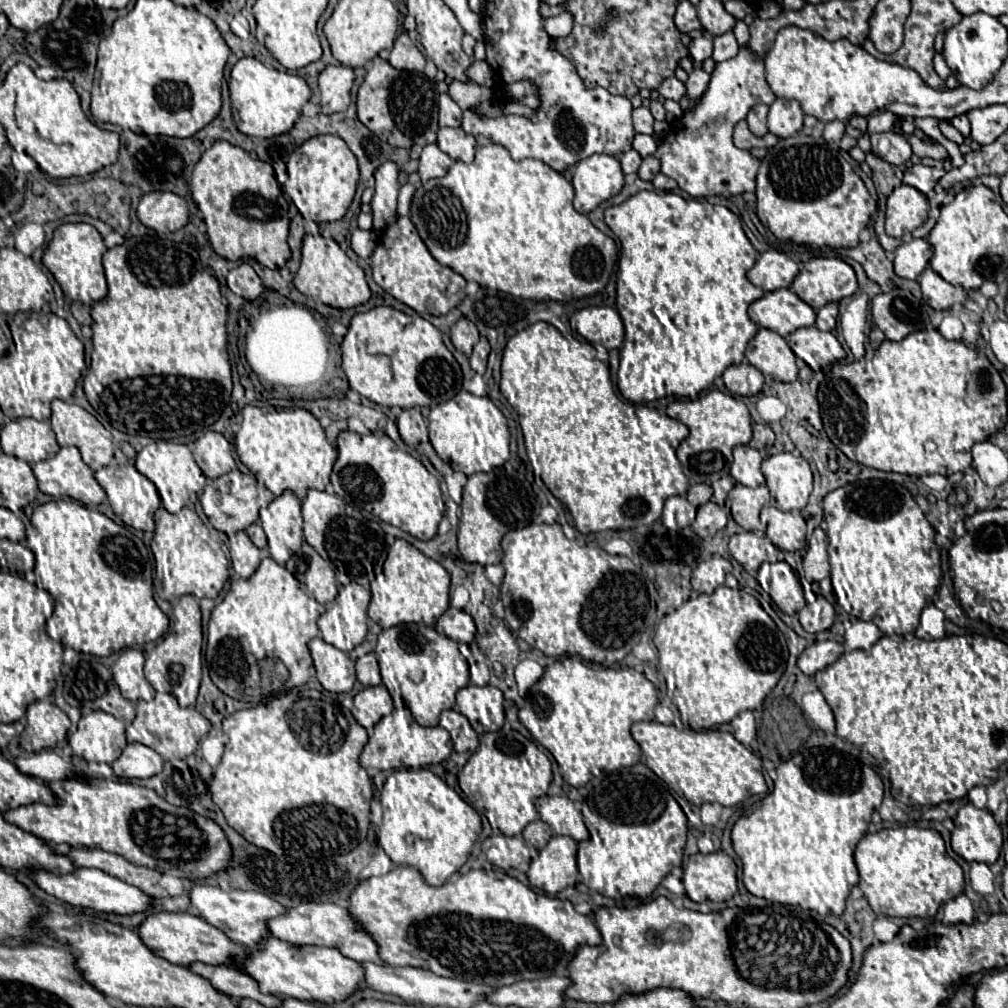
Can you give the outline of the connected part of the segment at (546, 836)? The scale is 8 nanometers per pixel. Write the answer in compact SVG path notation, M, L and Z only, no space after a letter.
M536 819L534 823L530 823L530 825L524 829L522 837L524 837L524 841L526 841L528 845L532 845L532 847L536 847L536 849L542 849L542 847L550 841L552 829L550 829L544 821Z

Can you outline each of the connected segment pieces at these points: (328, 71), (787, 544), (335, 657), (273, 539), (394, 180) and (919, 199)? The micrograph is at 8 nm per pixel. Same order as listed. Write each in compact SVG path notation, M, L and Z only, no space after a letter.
M328 65L320 77L320 93L322 93L322 111L326 115L346 111L350 103L350 89L354 83L354 71L344 65Z
M768 507L768 539L782 551L798 551L806 545L806 521L798 513Z
M316 637L308 643L308 649L314 659L316 677L322 687L330 693L348 693L354 687L356 671L350 657L336 649L334 645L326 643L324 639Z
M284 491L268 507L260 509L260 525L268 537L270 557L284 565L304 541L300 501L292 491Z
M384 163L374 173L376 187L372 197L372 215L374 215L374 231L384 231L396 219L396 199L398 199L398 167L396 163Z
M900 185L892 191L886 205L886 233L890 237L906 237L918 229L928 217L928 199L914 187Z

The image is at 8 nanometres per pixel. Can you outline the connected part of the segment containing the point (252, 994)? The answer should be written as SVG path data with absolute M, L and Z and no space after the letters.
M192 963L190 971L194 971L196 975L208 979L208 983L232 997L232 999L254 999L258 1003L262 1003L264 1007L274 1007L274 1003L278 1003L278 997L274 995L264 995L258 989L258 983L254 983L254 979L250 979L250 975L238 971L236 967L226 967L226 965L206 965L206 963Z

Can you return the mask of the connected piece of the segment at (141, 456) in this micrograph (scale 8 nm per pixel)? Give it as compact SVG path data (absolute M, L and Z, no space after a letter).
M156 441L146 445L136 457L136 469L156 485L162 506L170 513L178 513L185 506L193 506L198 501L198 491L206 485L206 477L202 475L200 467L194 461L196 460L194 449L196 449L196 441L185 445L170 443L170 441Z

